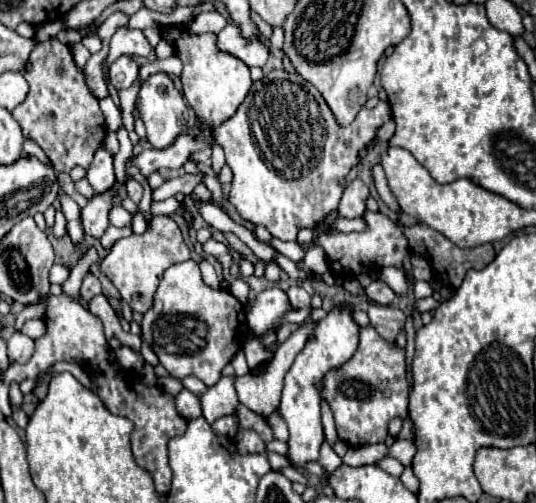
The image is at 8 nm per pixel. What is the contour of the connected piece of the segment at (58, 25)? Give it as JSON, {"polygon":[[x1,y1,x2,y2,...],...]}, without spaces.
{"polygon":[[50,21,50,23,42,23,42,25,38,27,38,39,40,39,40,41,52,39,52,37,56,37,56,33,58,33,60,29,64,29,64,23,62,23,62,21]]}

